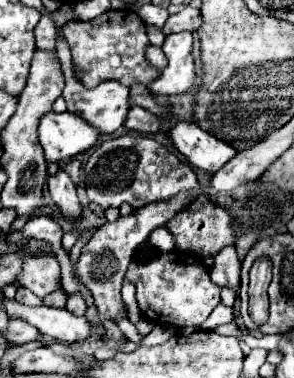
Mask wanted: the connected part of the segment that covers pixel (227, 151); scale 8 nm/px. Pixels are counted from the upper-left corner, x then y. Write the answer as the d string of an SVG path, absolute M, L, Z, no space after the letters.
M174 118L170 128L170 138L178 152L196 168L216 174L226 162L230 162L238 150L212 134L198 128L192 120Z

